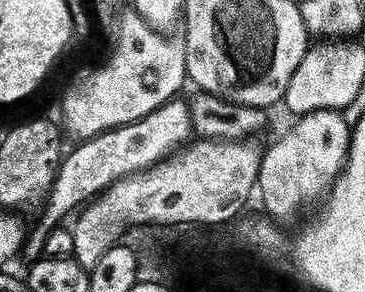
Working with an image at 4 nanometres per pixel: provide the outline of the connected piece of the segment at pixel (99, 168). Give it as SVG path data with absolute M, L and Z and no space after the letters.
M174 98L169 102L161 105L158 109L141 118L137 122L132 122L124 126L113 128L105 132L98 133L94 137L85 139L86 142L76 147L70 154L61 161L60 167L57 170L57 175L54 178L52 185L49 187L48 195L45 197L46 213L38 220L38 225L34 229L29 229L28 235L24 240L25 251L41 253L45 246L45 238L53 229L63 223L62 216L66 216L70 211L77 209L83 203L82 196L86 196L89 192L91 194L98 194L117 181L123 176L135 174L137 172L145 171L157 164L158 162L167 159L173 150L179 149L182 145L187 143L186 139L192 134L192 127L190 124L190 110L189 105L180 98Z

